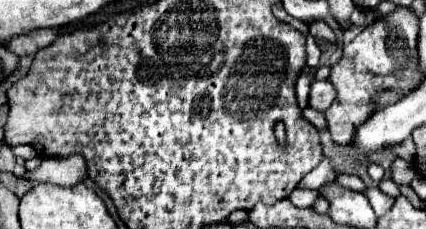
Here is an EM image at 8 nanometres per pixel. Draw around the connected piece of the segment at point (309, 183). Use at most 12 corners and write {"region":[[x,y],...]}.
{"region":[[324,158],[300,180],[298,188],[320,188],[334,182],[338,172]]}

